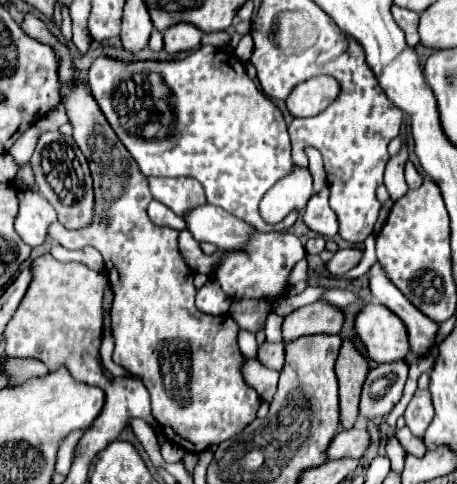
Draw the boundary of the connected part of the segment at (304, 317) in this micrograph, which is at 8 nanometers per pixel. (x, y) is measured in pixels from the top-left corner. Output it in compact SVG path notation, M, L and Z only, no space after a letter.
M318 300L314 304L302 306L288 314L282 322L282 340L284 344L308 334L338 334L342 328L344 316L338 308Z

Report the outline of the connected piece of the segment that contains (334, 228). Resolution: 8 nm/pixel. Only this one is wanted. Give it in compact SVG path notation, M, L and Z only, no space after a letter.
M324 188L322 192L316 192L306 210L304 210L304 222L306 226L326 238L332 238L338 232L338 220L336 214L332 212L330 204L328 204L328 188Z

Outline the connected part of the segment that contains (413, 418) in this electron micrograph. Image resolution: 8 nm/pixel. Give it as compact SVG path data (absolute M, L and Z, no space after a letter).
M416 390L414 398L410 400L406 412L406 426L412 430L414 436L422 438L428 424L434 418L434 408L432 408L432 398L430 398L430 390Z

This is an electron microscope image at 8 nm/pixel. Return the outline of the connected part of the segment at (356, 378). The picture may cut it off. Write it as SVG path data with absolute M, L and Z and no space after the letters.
M344 340L340 348L340 356L336 360L336 376L338 376L338 396L340 396L340 424L344 430L352 428L358 416L358 400L360 390L368 374L366 358L354 348L352 340Z

